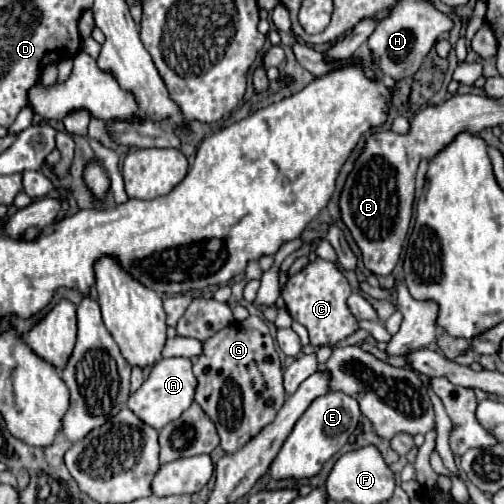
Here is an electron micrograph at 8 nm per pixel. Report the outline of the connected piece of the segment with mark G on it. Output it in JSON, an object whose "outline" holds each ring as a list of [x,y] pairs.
{"outline":[[[250,315],[244,321],[234,321],[204,343],[204,353],[194,363],[198,379],[196,403],[216,423],[220,447],[234,453],[244,447],[254,435],[274,421],[286,401],[282,387],[282,365],[274,347],[274,339],[262,317]]]}

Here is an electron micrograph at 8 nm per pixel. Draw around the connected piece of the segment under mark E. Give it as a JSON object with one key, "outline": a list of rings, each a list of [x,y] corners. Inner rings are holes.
{"outline":[[[326,393],[312,401],[312,405],[304,411],[304,415],[296,421],[292,433],[284,441],[280,453],[272,461],[270,473],[274,479],[302,479],[302,477],[314,477],[332,455],[336,455],[346,443],[348,437],[354,433],[360,419],[360,407],[358,401],[348,397],[346,393]]]}

